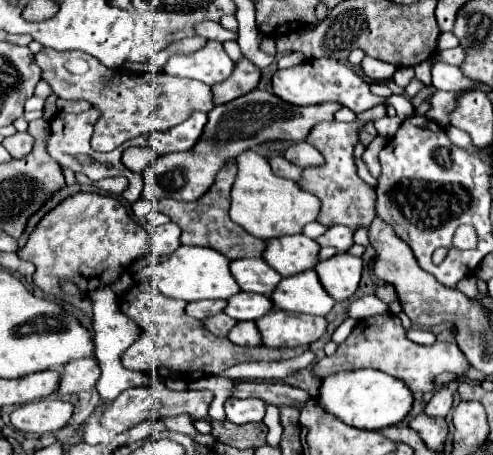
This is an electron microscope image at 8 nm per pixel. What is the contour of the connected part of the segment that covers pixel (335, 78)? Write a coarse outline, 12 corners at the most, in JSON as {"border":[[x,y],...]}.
{"border":[[330,58],[276,70],[272,88],[294,106],[340,102],[352,112],[388,103],[415,114],[400,95],[370,94],[352,68]]}

